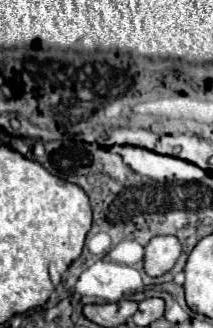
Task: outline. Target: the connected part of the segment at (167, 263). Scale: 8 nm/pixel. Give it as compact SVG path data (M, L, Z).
M157 236L145 246L145 272L159 278L169 272L181 256L181 242L175 236Z

